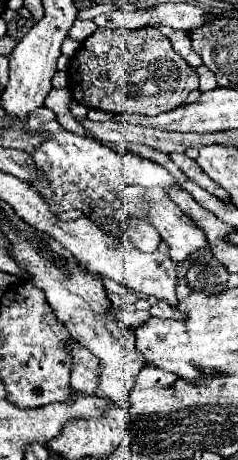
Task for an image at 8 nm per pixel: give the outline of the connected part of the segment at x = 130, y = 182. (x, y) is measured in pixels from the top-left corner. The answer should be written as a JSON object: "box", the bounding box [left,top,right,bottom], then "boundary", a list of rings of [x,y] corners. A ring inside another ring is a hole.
{"box":[21,107,177,226],"boundary":[[[47,107],[31,111],[25,117],[21,131],[47,135],[47,139],[31,153],[35,167],[39,167],[41,171],[41,177],[37,181],[31,181],[31,187],[45,199],[45,203],[53,213],[79,209],[97,226],[99,219],[112,220],[113,214],[115,220],[128,216],[144,220],[147,215],[141,203],[144,187],[157,185],[167,189],[177,185],[175,179],[163,167],[159,167],[149,159],[141,159],[137,155],[119,155],[113,149],[99,145],[97,141],[77,137],[65,131],[57,123],[55,113]]]}

